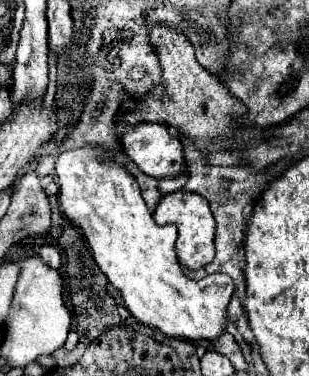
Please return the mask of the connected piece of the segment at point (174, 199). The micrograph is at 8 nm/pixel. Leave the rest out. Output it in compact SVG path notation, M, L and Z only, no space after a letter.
M177 190L171 194L165 194L159 204L157 210L153 214L157 224L175 224L179 238L177 238L177 256L179 262L189 268L189 270L197 270L201 266L207 266L213 258L215 258L215 246L213 246L213 236L215 236L215 220L211 216L211 208L207 204L207 200L199 194L193 192L185 192L185 190Z

